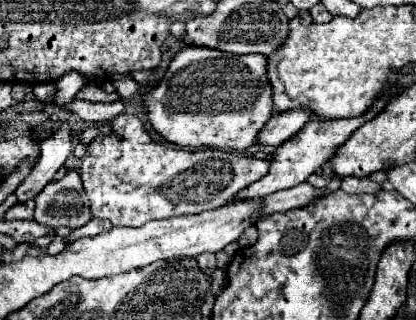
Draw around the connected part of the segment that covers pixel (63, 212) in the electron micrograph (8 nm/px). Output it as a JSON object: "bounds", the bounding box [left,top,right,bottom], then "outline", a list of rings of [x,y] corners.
{"bounds":[35,170,91,230],"outline":[[[69,170],[59,182],[49,182],[35,198],[35,222],[47,228],[67,226],[77,230],[91,220],[91,202],[87,200],[79,172]]]}

